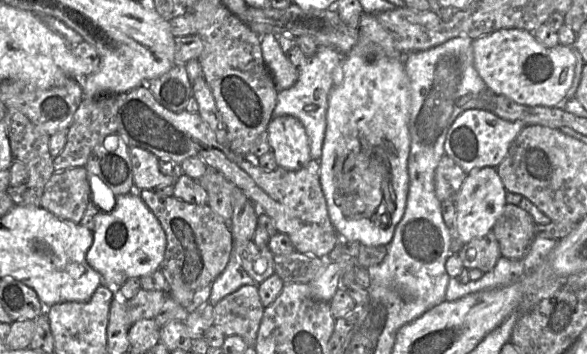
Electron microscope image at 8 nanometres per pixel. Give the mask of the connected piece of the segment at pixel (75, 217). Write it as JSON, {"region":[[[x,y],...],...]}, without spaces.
{"region":[[[77,167],[54,172],[44,188],[40,207],[60,219],[80,224],[90,201],[87,171]]]}

